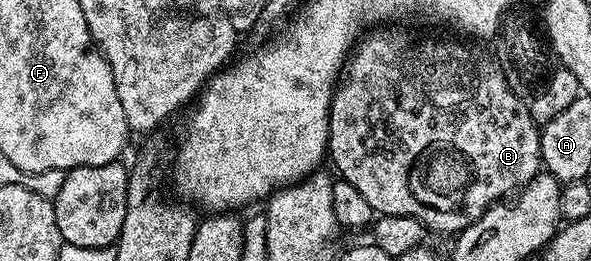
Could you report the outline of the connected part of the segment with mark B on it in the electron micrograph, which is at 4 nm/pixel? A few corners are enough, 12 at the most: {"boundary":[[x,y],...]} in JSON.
{"boundary":[[362,35],[327,156],[456,234],[542,171],[480,43]]}

